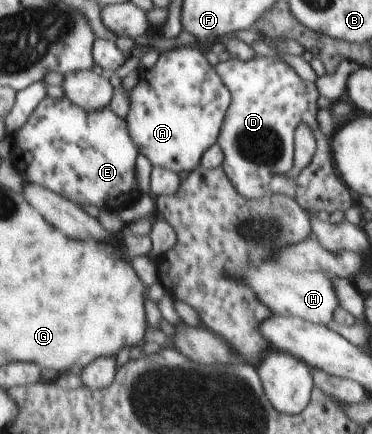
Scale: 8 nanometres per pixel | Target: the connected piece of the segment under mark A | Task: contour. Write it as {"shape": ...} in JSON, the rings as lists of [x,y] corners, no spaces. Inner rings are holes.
{"shape":[[[183,48],[160,53],[152,68],[140,71],[134,87],[128,92],[129,108],[125,114],[127,134],[151,166],[179,172],[193,172],[201,165],[202,154],[214,145],[229,111],[230,91],[199,48]]]}

